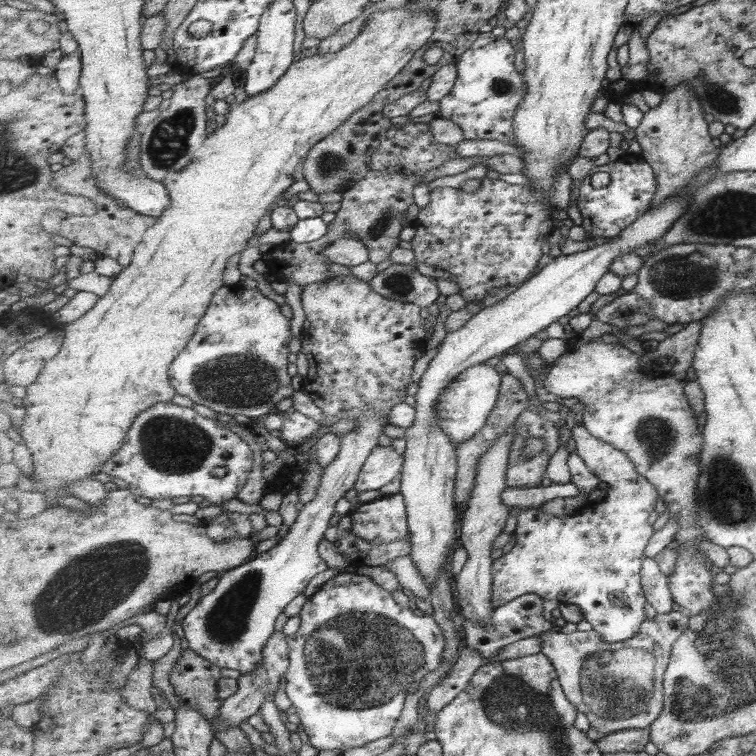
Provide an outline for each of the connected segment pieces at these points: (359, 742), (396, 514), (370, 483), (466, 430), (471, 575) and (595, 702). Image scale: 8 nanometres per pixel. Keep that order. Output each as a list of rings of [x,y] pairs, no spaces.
[[[339,574],[329,579],[323,586],[304,603],[300,616],[300,627],[294,635],[288,637],[290,645],[290,667],[285,674],[286,677],[286,694],[289,696],[292,704],[296,707],[296,713],[301,717],[304,730],[312,740],[313,746],[321,750],[335,750],[343,748],[357,748],[365,746],[377,739],[385,738],[394,734],[396,724],[402,715],[406,706],[406,698],[410,693],[418,691],[421,682],[430,672],[438,670],[442,664],[442,652],[446,648],[446,633],[442,631],[441,624],[431,616],[417,616],[413,612],[413,607],[401,606],[393,600],[393,594],[383,590],[377,584],[363,582],[363,584],[351,584],[347,586],[345,576],[341,574],[343,586],[339,586]]]
[[[400,492],[362,503],[350,518],[352,531],[359,538],[373,542],[403,540],[410,533],[408,510]]]
[[[378,446],[363,465],[355,490],[367,492],[386,487],[394,480],[402,478],[404,463],[404,454],[395,452],[392,446]]]
[[[478,364],[478,366],[469,368],[458,377],[443,391],[439,396],[437,411],[438,420],[441,420],[442,429],[451,438],[451,442],[459,446],[465,441],[471,440],[486,427],[495,405],[498,403],[499,394],[502,391],[503,375],[495,366]]]
[[[516,422],[497,437],[497,444],[479,460],[474,491],[460,520],[459,542],[467,550],[468,558],[461,572],[455,576],[459,606],[466,619],[471,619],[473,622],[485,621],[488,625],[492,623],[490,616],[494,609],[491,601],[494,583],[492,566],[495,559],[491,556],[491,552],[494,549],[494,540],[503,534],[507,518],[511,515],[510,506],[503,502],[501,495],[509,487],[507,476],[509,452],[517,435]]]
[[[680,609],[667,614],[656,614],[642,624],[639,634],[629,640],[610,643],[595,630],[574,631],[565,634],[561,631],[547,631],[538,634],[542,638],[542,653],[550,657],[558,671],[558,680],[562,684],[567,698],[584,713],[590,724],[607,736],[612,732],[629,729],[647,729],[659,718],[667,702],[664,679],[674,655],[674,646],[679,637],[690,627],[692,617]]]

